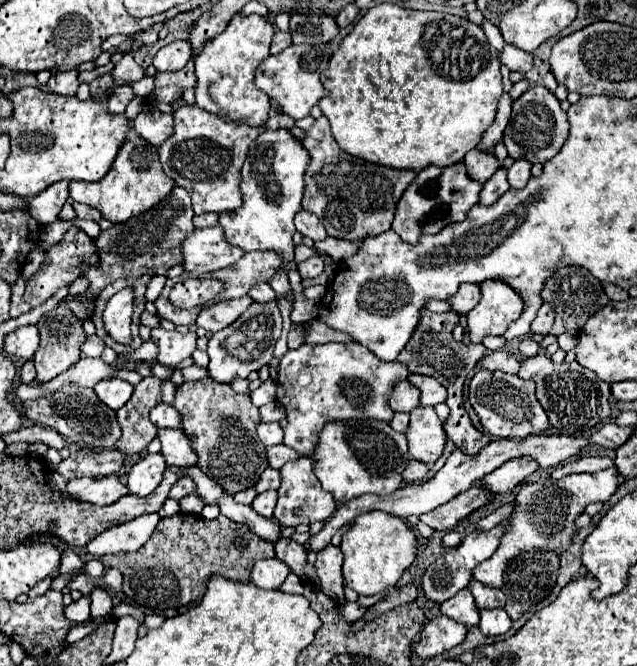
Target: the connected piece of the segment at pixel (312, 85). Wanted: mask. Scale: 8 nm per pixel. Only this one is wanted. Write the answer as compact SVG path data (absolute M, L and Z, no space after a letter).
M290 45L278 55L270 55L258 69L254 83L260 91L264 91L274 103L282 107L286 115L292 119L302 119L310 113L310 109L326 95L326 89L320 83L320 73L326 69L330 55L324 45Z

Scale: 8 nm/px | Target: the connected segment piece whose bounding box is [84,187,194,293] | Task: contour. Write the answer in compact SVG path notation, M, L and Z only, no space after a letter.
M174 187L172 193L164 197L158 205L154 205L150 211L104 231L96 239L100 263L84 273L84 277L90 281L88 293L102 291L106 285L122 277L140 277L146 273L164 275L170 267L178 265L184 259L182 243L194 231L192 217L194 213L190 205L190 193L182 187Z

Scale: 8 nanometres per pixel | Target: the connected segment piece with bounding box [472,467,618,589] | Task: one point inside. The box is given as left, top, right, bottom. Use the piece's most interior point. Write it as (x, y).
(544, 518)

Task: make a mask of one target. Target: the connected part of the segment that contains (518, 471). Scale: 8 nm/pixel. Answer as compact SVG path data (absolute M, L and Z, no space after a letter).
M512 459L512 461L504 463L500 469L496 469L494 473L488 473L488 477L480 479L478 485L482 489L490 491L490 495L500 495L500 493L512 491L520 481L524 481L534 471L538 471L536 461L532 461L532 459Z

